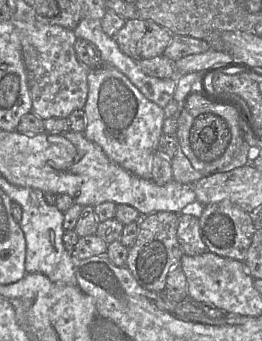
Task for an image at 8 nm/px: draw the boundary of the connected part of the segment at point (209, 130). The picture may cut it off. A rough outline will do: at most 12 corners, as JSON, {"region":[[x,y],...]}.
{"region":[[200,114],[189,141],[198,159],[213,162],[230,144],[229,125]]}

